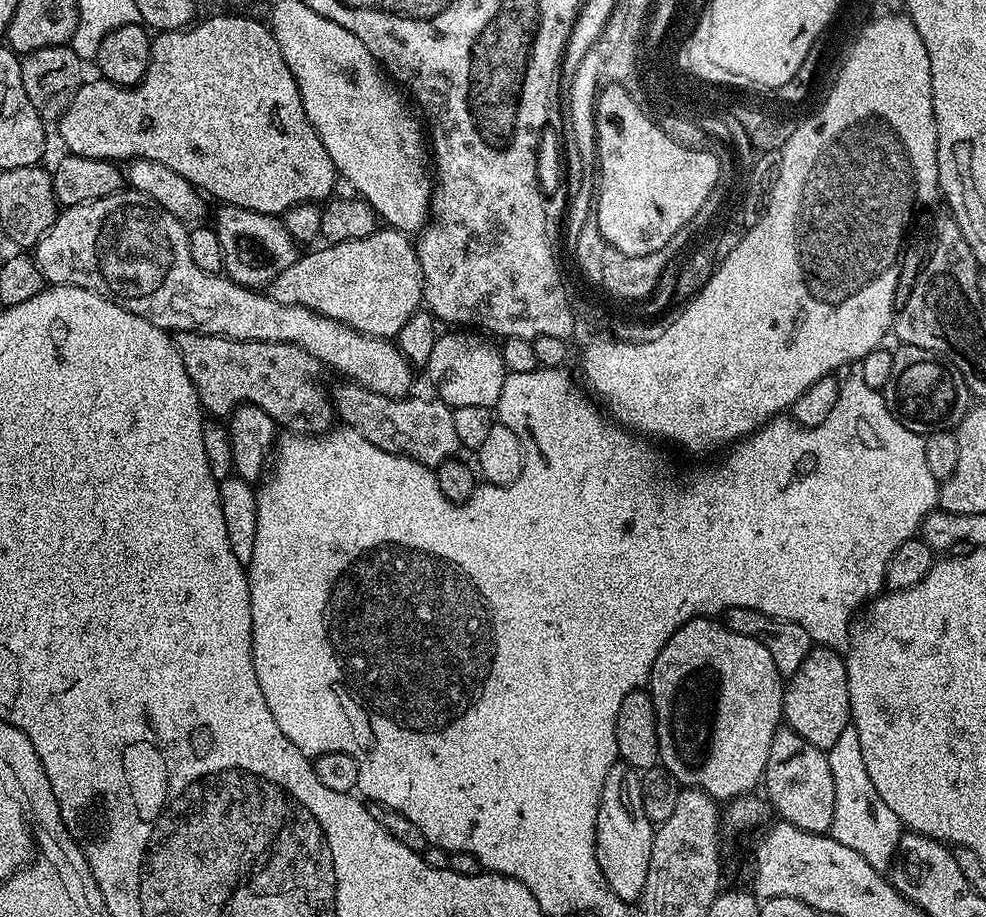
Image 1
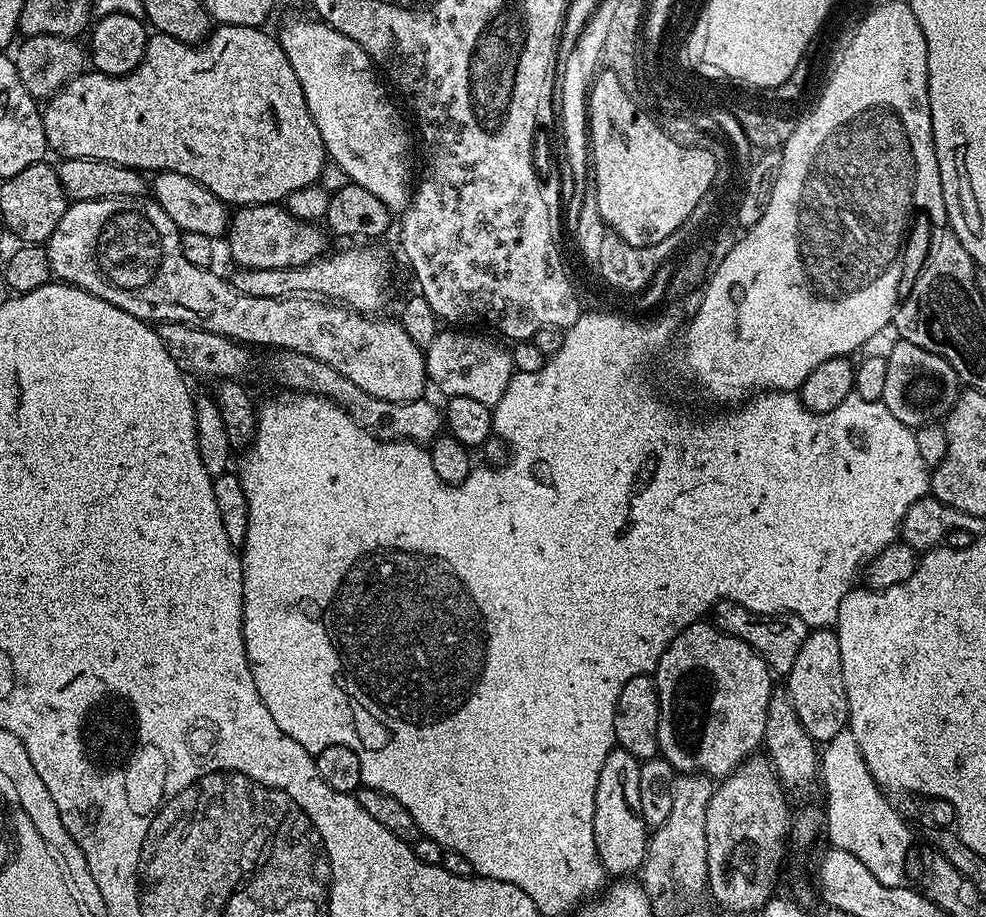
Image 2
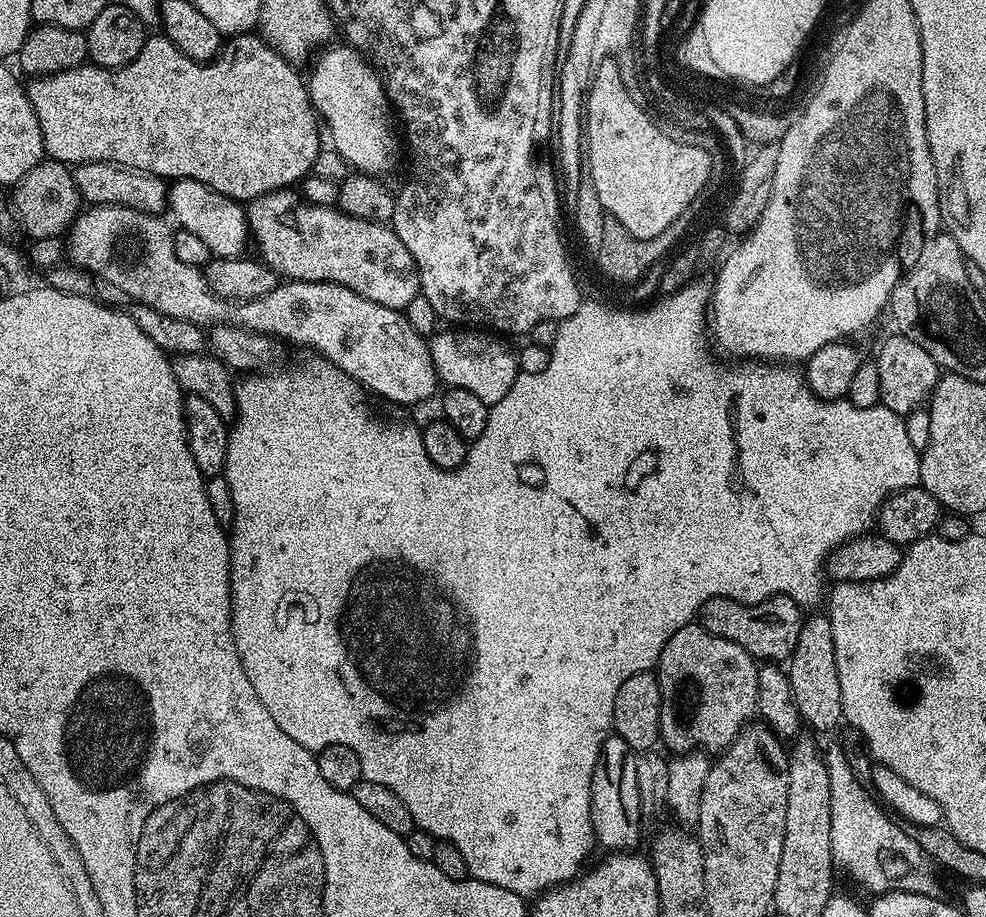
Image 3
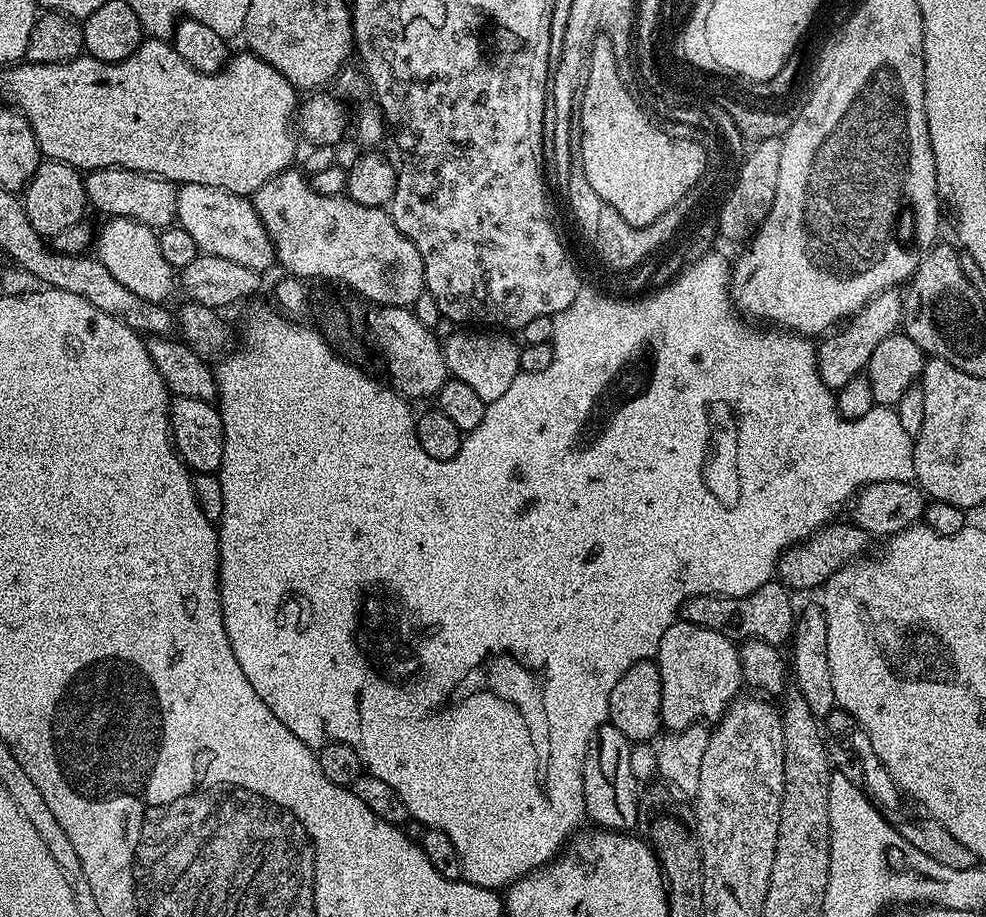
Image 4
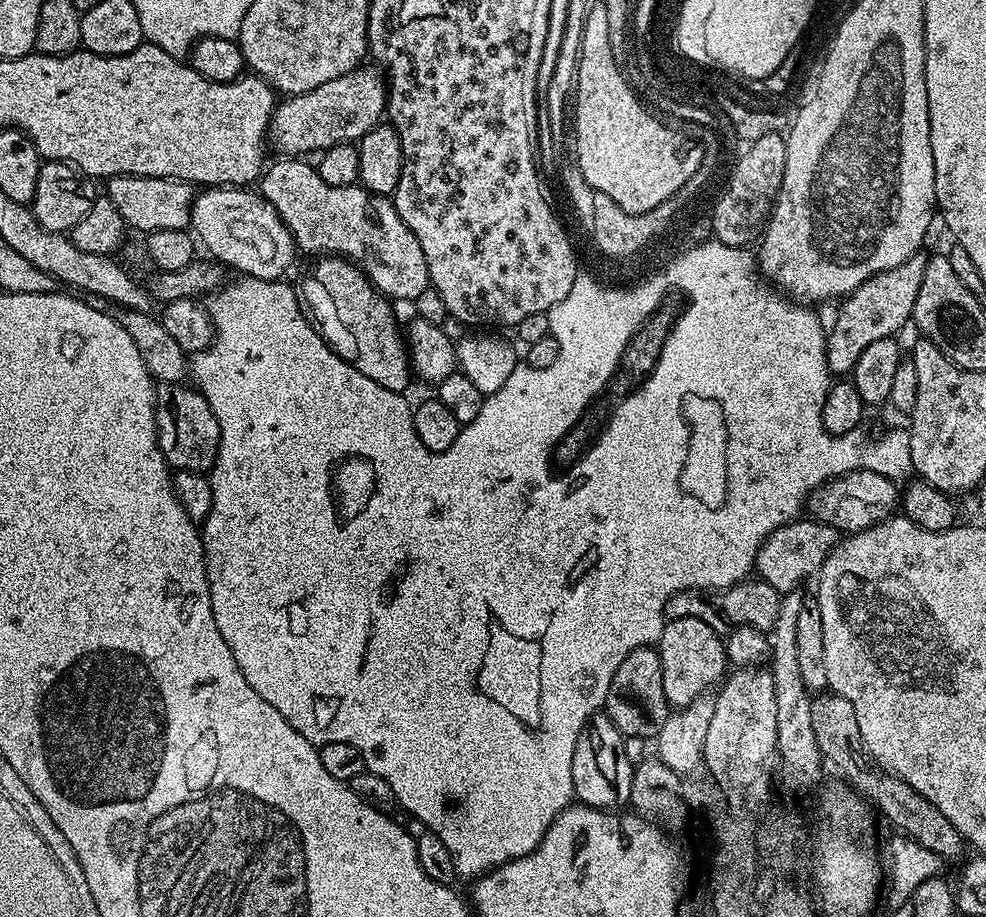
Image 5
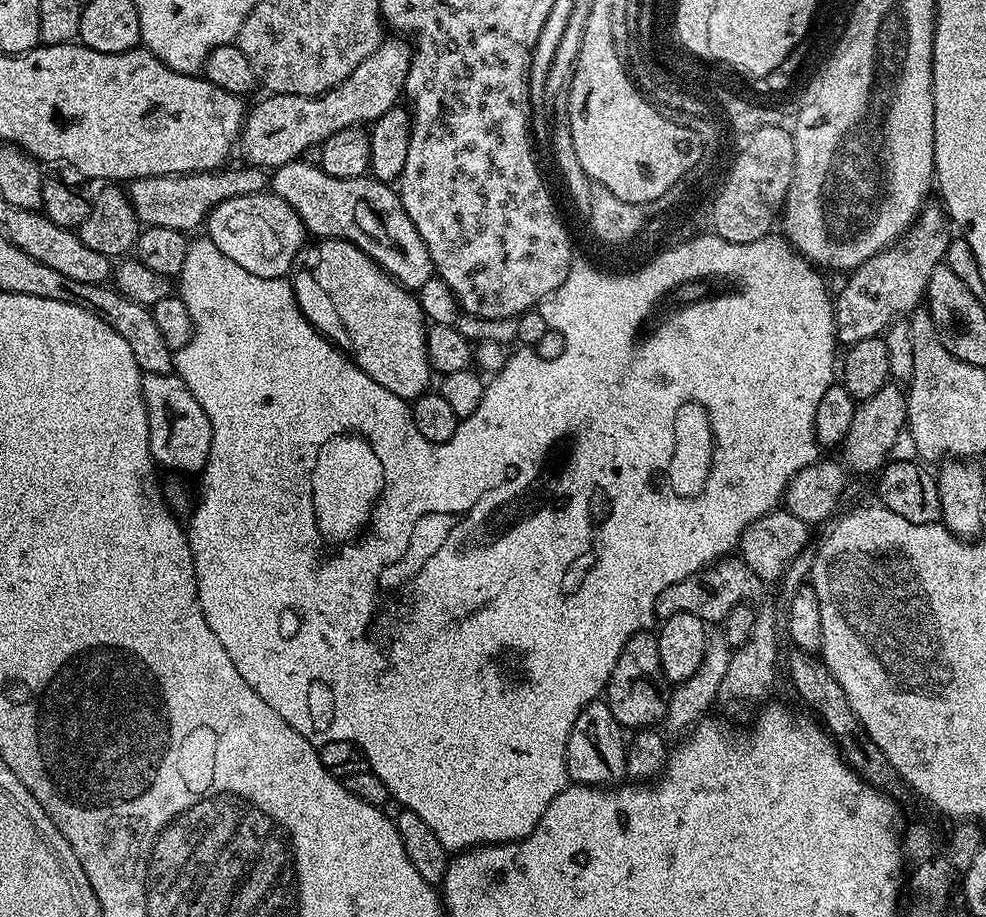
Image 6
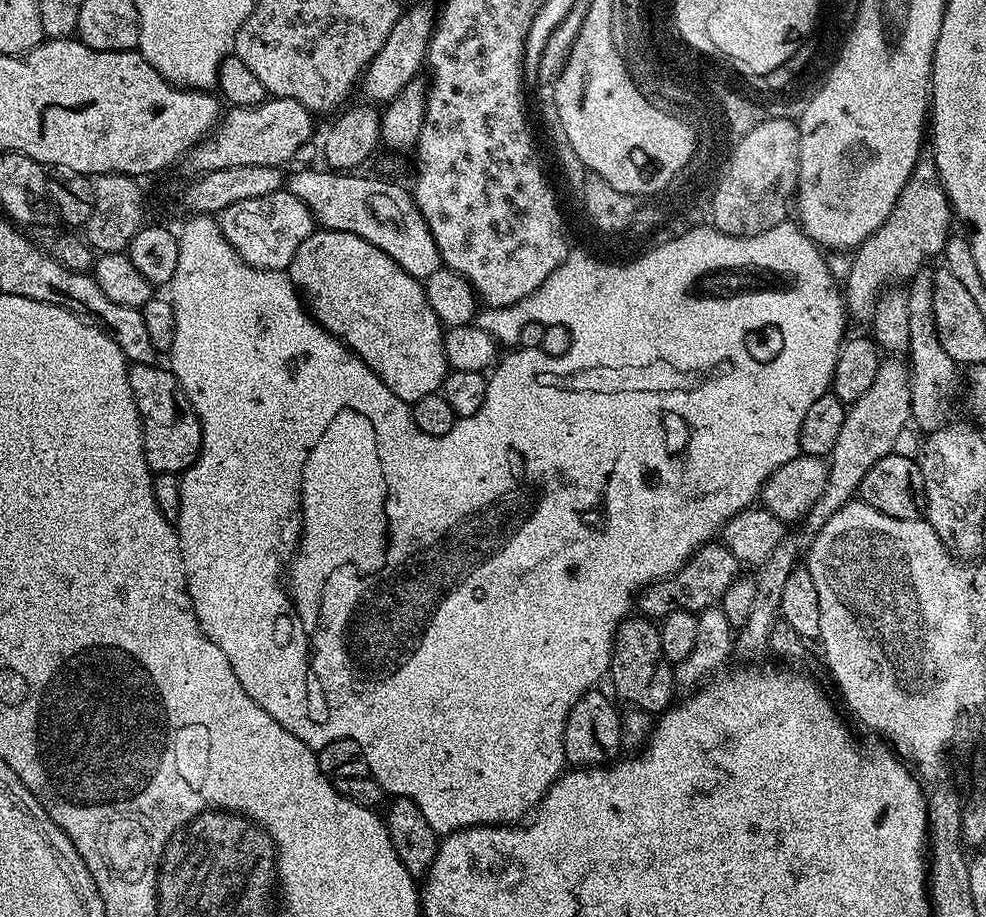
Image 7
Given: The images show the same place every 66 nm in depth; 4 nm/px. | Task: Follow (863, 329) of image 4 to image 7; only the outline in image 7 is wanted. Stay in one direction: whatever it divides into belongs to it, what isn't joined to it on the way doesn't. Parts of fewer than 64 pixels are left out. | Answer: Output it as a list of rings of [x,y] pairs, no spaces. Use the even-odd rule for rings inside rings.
[[[928,154],[921,155],[894,210],[890,212],[890,218],[855,249],[853,256],[856,257],[848,268],[848,281],[843,281],[842,284],[847,311],[851,315],[853,312],[858,319],[867,321],[885,289],[899,285],[899,280],[911,280],[931,256],[939,257],[943,253],[953,231],[952,224],[954,225],[954,213],[940,181],[935,159]]]

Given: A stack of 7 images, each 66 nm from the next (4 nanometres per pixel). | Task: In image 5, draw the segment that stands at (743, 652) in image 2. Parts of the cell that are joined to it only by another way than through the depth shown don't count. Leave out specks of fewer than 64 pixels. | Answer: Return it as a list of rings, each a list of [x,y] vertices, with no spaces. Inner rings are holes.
[[[687,616],[668,620],[664,625],[658,641],[662,662],[662,690],[666,690],[666,698],[673,709],[684,708],[694,702],[694,698],[715,689],[726,675],[729,662],[724,652],[724,640],[708,623],[707,619]]]

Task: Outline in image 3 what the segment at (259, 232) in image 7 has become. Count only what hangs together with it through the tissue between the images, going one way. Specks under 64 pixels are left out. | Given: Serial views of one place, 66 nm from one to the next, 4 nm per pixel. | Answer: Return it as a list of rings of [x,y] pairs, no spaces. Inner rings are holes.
[[[174,180],[168,189],[167,211],[177,220],[179,227],[185,232],[194,234],[206,242],[209,253],[213,257],[245,255],[244,247],[249,247],[248,213],[245,205],[238,200],[218,194],[210,186],[197,180]]]

